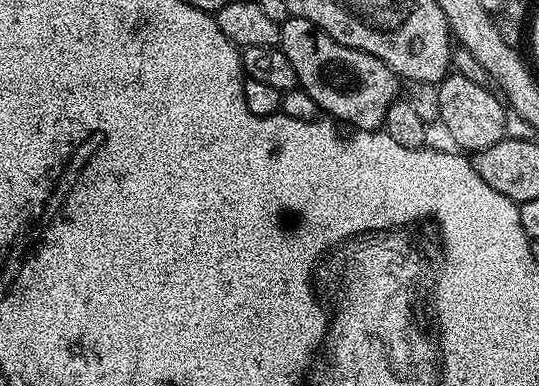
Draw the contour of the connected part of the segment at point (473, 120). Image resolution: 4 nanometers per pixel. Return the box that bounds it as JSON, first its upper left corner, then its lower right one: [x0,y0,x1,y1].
[437,72,508,152]

